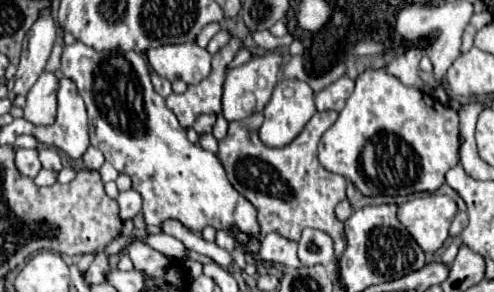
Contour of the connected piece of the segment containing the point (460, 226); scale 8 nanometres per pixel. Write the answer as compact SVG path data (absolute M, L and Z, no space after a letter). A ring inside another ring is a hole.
M458 211L449 229L451 237L457 237L464 230L468 224L468 217L466 212Z

